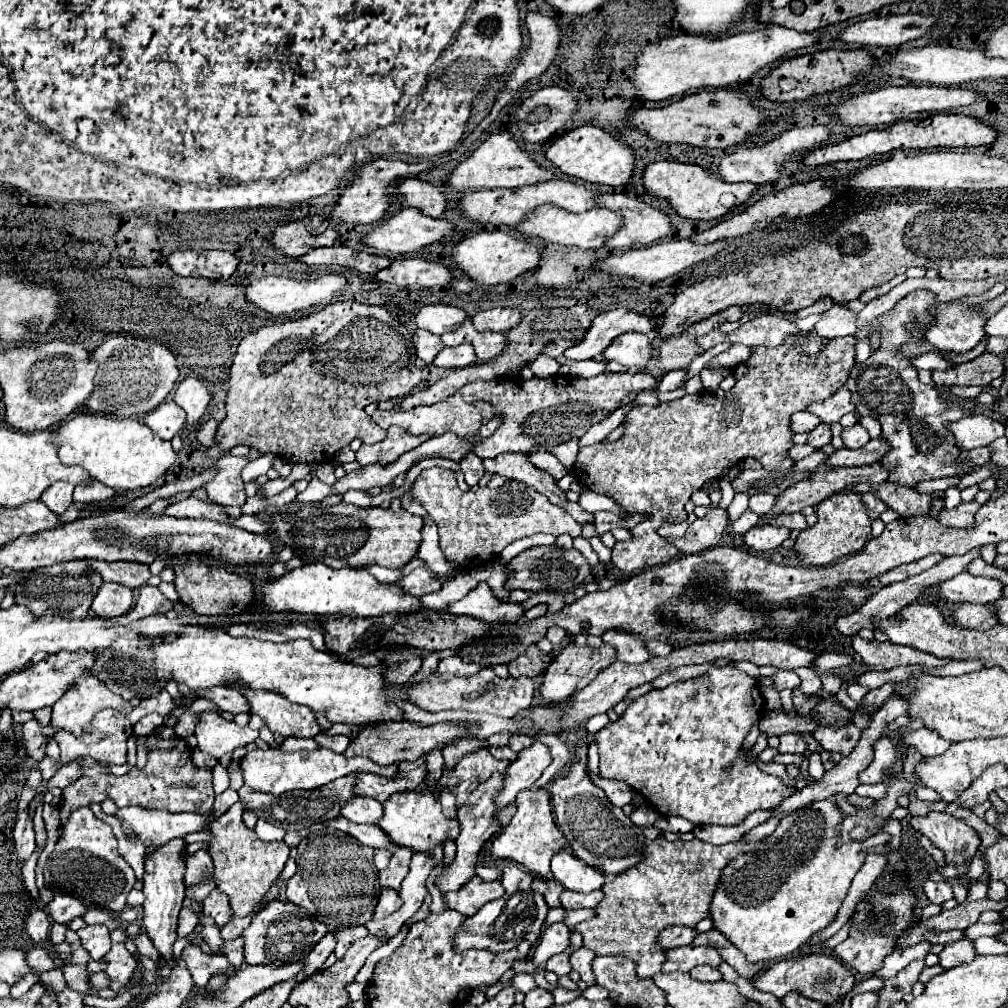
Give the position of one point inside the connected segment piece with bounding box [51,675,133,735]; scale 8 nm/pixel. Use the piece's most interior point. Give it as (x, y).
(74, 710)

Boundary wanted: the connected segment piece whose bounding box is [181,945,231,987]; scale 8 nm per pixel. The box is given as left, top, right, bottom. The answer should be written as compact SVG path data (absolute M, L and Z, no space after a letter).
M189 945L183 953L181 959L187 963L187 969L193 975L193 981L197 987L205 987L211 979L211 975L215 975L215 971L227 971L227 967L231 967L229 959L223 955L205 955L201 951L201 947L197 945Z

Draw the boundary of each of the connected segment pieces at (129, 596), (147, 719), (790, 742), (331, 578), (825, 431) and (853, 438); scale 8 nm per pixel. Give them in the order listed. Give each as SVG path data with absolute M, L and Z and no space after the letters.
M103 583L93 599L91 611L99 617L119 617L129 613L133 605L133 591L121 583Z
M149 713L149 715L145 715L145 717L133 727L133 733L147 737L147 735L151 735L155 729L159 729L161 725L163 725L163 717L161 717L159 713Z
M781 735L779 741L779 753L807 753L807 741L803 735Z
M309 563L287 575L267 583L263 589L263 605L271 611L295 611L309 615L359 615L359 617L381 617L387 613L405 615L419 613L423 603L419 597L407 595L399 583L379 583L367 569L331 569L323 563Z
M821 423L813 431L809 431L809 445L815 449L823 449L827 443L831 443L831 429L827 423Z
M859 423L855 425L855 427L847 427L847 429L843 429L843 441L845 441L845 445L849 447L849 449L859 449L859 447L863 447L871 437L869 437L869 433L867 433L867 429L865 427L861 427Z

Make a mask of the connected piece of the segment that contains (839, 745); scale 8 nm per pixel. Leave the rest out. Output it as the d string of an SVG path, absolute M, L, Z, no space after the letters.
M821 725L813 733L813 737L821 743L825 751L835 751L841 755L849 755L853 751L859 735L861 735L861 731L855 725L845 725L841 729Z

